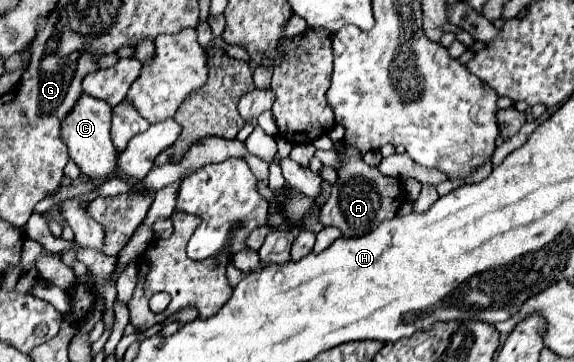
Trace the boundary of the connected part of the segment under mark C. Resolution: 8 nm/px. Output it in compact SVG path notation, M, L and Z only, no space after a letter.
M81 94L77 104L63 120L63 142L69 148L69 156L89 180L101 182L115 172L117 152L113 148L109 128L111 128L111 106L103 104L103 100L91 98L89 94Z

